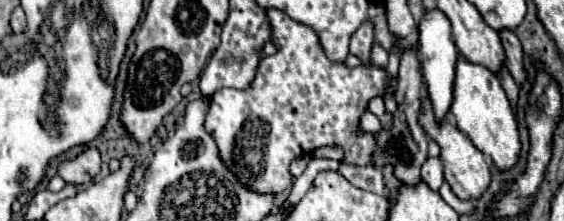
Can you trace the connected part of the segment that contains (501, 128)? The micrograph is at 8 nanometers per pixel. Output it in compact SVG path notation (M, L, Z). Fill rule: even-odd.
M461 56L457 60L457 74L455 74L455 90L453 90L453 104L451 114L455 116L455 124L461 132L469 136L469 140L493 160L499 172L507 172L517 166L521 158L521 138L519 128L513 116L513 108L497 80L487 68L469 64Z

